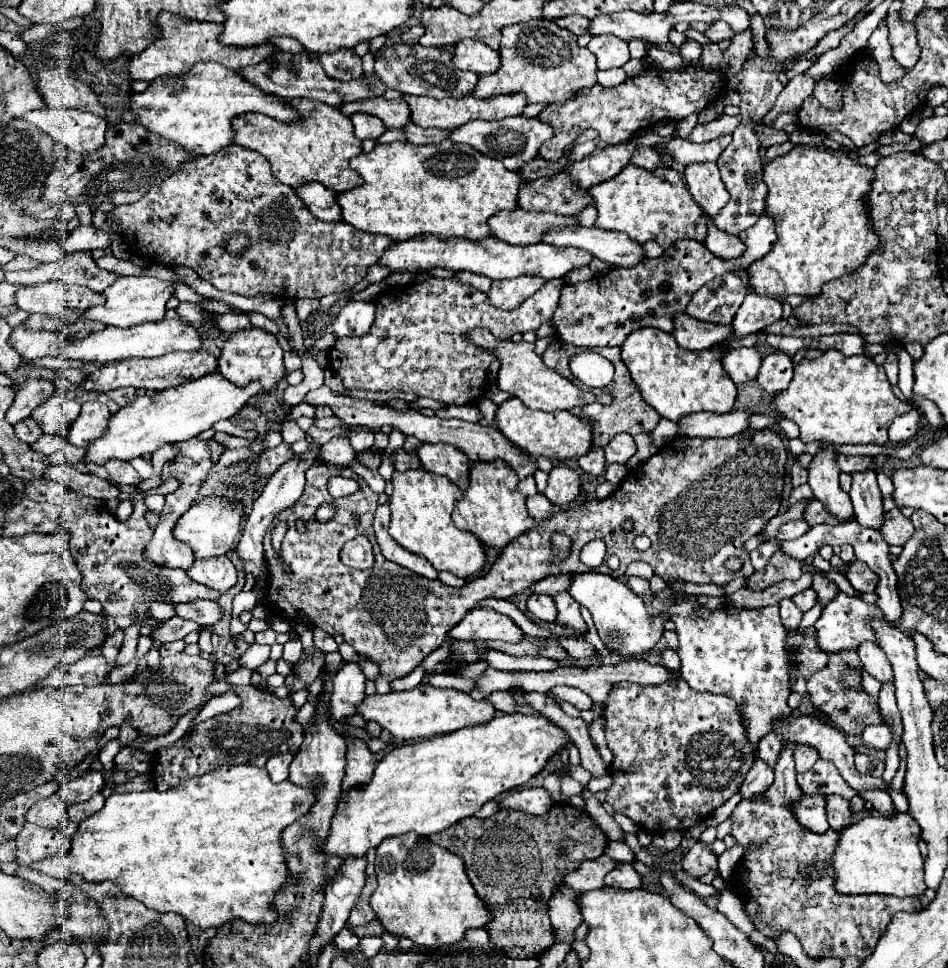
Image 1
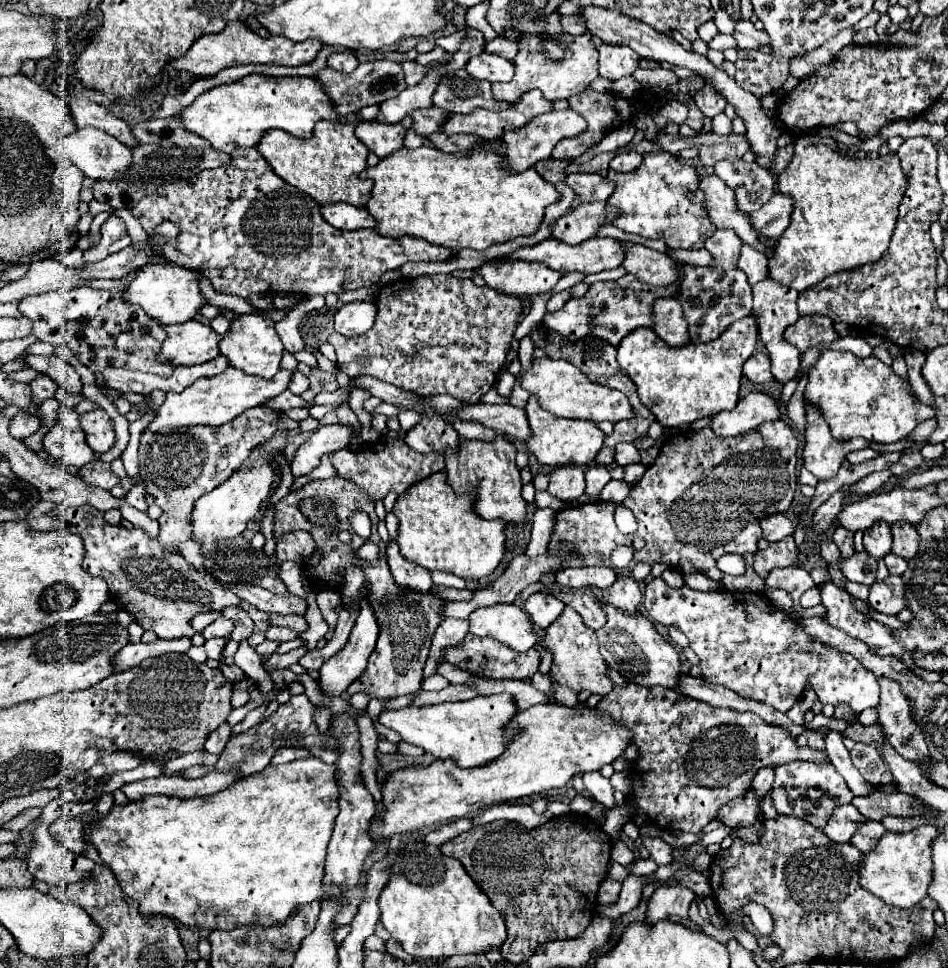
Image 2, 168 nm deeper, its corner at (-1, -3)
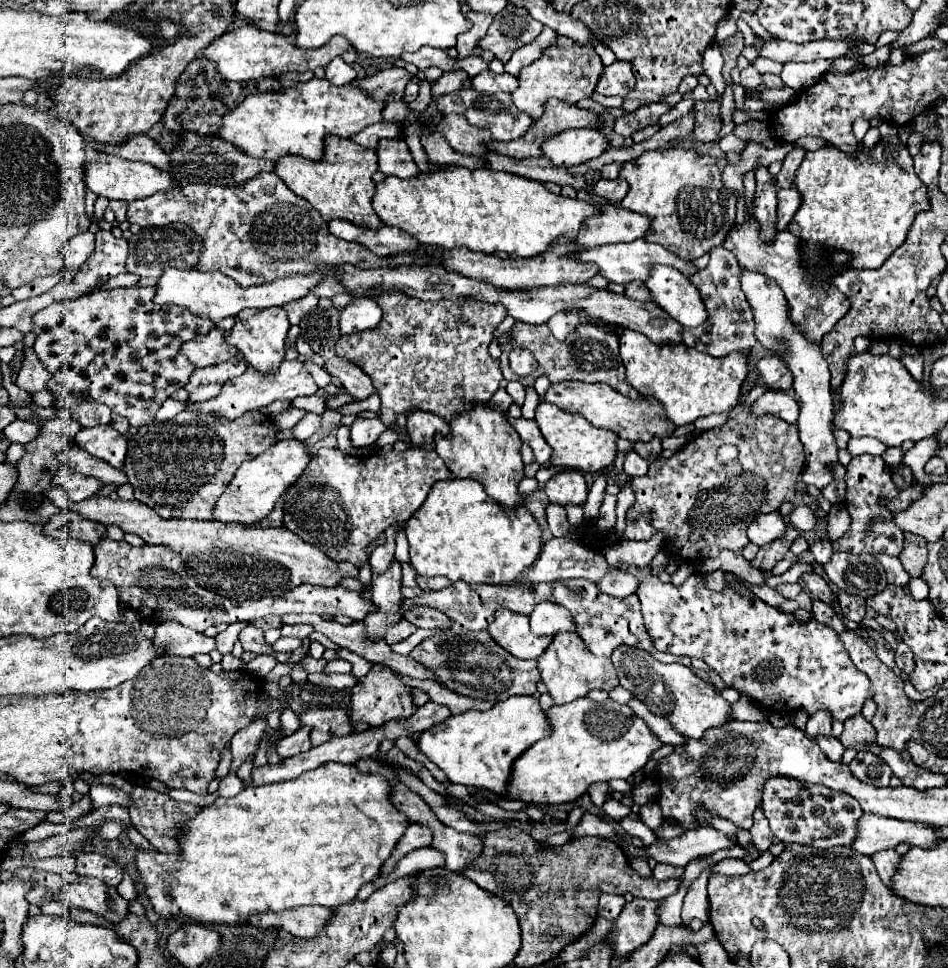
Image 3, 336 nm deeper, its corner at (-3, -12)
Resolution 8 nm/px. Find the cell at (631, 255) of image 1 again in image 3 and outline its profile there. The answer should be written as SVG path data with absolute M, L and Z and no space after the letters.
M653 265L651 277L645 285L653 295L653 301L683 327L699 327L707 321L709 315L703 307L699 289L691 285L691 281L677 269Z

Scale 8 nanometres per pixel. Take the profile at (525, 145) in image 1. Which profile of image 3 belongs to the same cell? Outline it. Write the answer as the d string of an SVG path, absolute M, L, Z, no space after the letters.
M567 129L543 143L543 155L557 167L573 167L599 157L609 147L609 139L595 129Z

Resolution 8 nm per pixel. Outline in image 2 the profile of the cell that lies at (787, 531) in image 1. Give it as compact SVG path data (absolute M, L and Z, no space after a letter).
M777 514L777 516L769 516L769 518L761 520L761 528L763 528L763 536L769 542L783 540L785 536L795 532L795 526L793 526L791 518L787 518L785 514Z

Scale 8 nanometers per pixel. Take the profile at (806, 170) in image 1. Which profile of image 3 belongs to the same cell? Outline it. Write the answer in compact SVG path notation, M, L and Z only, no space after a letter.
M881 137L875 147L859 153L843 153L837 147L821 147L809 151L797 169L795 187L803 195L803 203L789 223L789 231L803 239L805 263L815 277L827 277L825 273L825 249L843 249L851 253L853 269L877 269L885 259L905 241L907 231L917 213L931 209L929 189L917 177L913 169L913 157L899 137Z

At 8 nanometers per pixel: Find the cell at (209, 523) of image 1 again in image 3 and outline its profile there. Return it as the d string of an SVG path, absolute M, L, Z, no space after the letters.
M285 439L285 441L279 441L273 447L269 447L263 455L255 457L253 461L245 461L237 469L237 473L235 473L233 481L229 483L229 487L225 489L225 493L219 497L213 517L223 523L239 521L241 525L253 525L253 523L261 521L263 517L267 517L271 513L273 505L287 491L287 487L297 481L297 477L307 467L309 459L311 459L311 455L303 441Z

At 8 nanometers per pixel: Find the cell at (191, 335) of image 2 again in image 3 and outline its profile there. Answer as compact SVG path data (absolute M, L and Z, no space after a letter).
M217 327L209 335L187 341L181 347L181 353L185 353L195 367L217 365L217 363L223 363L223 361L237 355L237 351L231 345L227 345L225 333L221 329L217 329Z

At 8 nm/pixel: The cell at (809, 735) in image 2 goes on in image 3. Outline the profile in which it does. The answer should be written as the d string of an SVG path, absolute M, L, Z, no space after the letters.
M813 713L807 721L807 735L831 735L831 713Z

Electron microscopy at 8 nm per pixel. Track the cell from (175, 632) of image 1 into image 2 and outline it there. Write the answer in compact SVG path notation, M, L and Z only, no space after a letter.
M217 618L217 620L211 622L207 628L203 628L199 634L201 634L205 640L217 638L217 636L227 638L227 636L231 634L231 622L229 622L227 618Z

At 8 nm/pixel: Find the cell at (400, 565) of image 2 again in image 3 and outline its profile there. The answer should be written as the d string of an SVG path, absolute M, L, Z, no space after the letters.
M415 605L405 613L405 619L409 619L415 627L423 627L423 629L447 629L451 627L451 619L433 609L433 607L425 607L425 605Z

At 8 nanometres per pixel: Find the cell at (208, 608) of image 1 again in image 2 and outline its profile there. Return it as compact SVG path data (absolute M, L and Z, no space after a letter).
M239 606L223 608L223 610L219 610L219 614L235 622L235 628L233 628L233 632L231 632L231 638L233 638L233 640L239 642L239 640L251 636L251 632L253 632L253 620L249 618L249 614L247 614L243 608L239 608Z

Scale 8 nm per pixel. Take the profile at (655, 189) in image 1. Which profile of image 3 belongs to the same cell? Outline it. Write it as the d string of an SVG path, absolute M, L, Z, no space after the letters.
M683 147L645 151L641 157L623 163L619 177L627 179L631 187L621 207L643 213L653 221L645 239L675 251L687 261L695 261L721 245L735 227L737 195L725 189L713 155L699 155Z

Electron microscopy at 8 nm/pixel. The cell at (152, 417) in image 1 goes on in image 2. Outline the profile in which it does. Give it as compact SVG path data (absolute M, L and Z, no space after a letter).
M227 368L225 372L221 372L217 376L197 380L193 386L185 388L181 394L167 392L163 404L155 410L153 422L145 430L163 432L163 430L171 430L171 428L197 426L197 424L205 424L205 426L227 424L241 412L255 408L259 404L265 404L267 400L271 400L277 394L281 394L283 390L287 390L289 378L291 378L291 372L287 372L287 370L279 370L277 376L273 376L271 380L265 380L261 376L249 376L237 368Z

